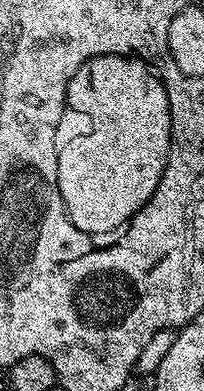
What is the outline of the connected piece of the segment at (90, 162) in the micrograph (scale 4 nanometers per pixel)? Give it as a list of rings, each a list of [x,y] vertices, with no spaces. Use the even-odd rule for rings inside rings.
[[[109,57],[98,59],[98,63],[90,63],[90,67],[82,67],[82,75],[78,75],[78,79],[74,79],[74,87],[70,87],[70,103],[74,103],[74,107],[79,107],[82,111],[94,111],[94,116],[98,119],[98,131],[94,131],[94,135],[89,137],[70,139],[68,145],[64,145],[64,150],[58,155],[57,166],[62,171],[60,197],[66,206],[66,215],[72,221],[72,225],[76,225],[76,229],[85,235],[110,237],[121,232],[126,215],[134,211],[136,207],[143,207],[152,197],[152,193],[156,193],[156,185],[164,173],[166,162],[170,156],[170,139],[166,135],[168,95],[162,95],[163,87],[163,83],[159,79],[154,79],[154,75],[150,75],[150,71],[146,71],[146,67],[142,67],[142,63],[130,63],[130,59],[121,59],[120,57],[118,59]]]

